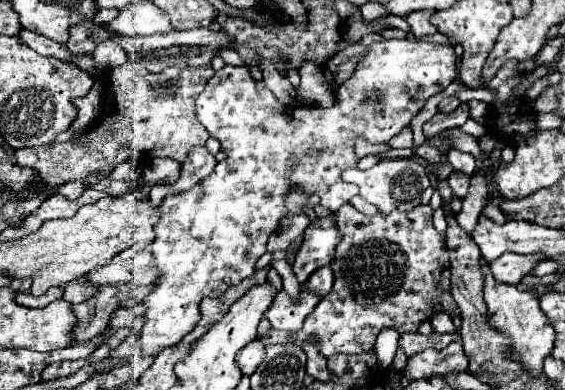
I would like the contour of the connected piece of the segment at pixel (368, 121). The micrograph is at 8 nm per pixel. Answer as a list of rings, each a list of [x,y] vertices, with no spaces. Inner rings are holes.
[[[382,40],[368,46],[362,60],[348,80],[340,84],[336,90],[336,102],[330,108],[308,106],[308,104],[284,104],[278,100],[262,80],[254,80],[246,66],[224,66],[214,74],[204,86],[204,90],[196,98],[196,118],[208,130],[212,138],[216,138],[226,152],[226,158],[216,164],[214,172],[206,176],[202,182],[184,192],[174,192],[166,196],[160,204],[160,220],[154,226],[156,238],[152,242],[154,264],[158,268],[158,280],[152,286],[152,292],[142,300],[146,306],[144,326],[140,334],[134,334],[136,340],[124,338],[116,350],[108,358],[128,360],[132,362],[132,354],[138,352],[140,358],[156,358],[160,350],[168,346],[176,346],[200,320],[200,302],[206,296],[218,298],[230,284],[238,284],[240,280],[254,274],[254,266],[258,258],[266,252],[266,242],[272,232],[278,230],[282,218],[286,216],[284,200],[290,190],[298,188],[304,194],[318,194],[322,206],[336,212],[342,204],[346,204],[352,196],[358,194],[358,186],[346,184],[340,174],[346,168],[358,164],[358,156],[354,152],[354,142],[364,134],[368,142],[388,142],[394,138],[410,120],[422,110],[426,100],[434,94],[440,94],[450,82],[456,78],[456,54],[450,44],[432,44],[420,40]],[[296,162],[308,162],[306,178],[294,178]]]

